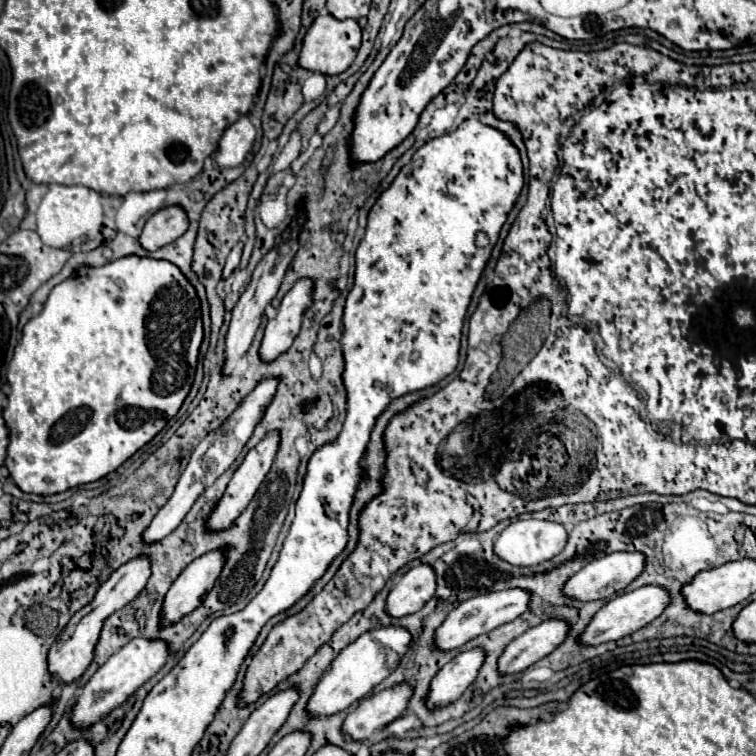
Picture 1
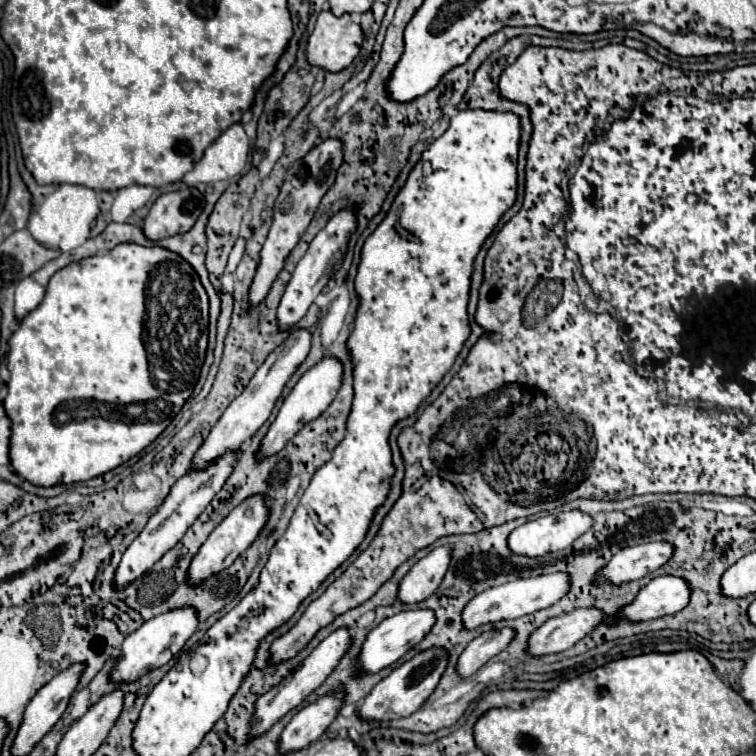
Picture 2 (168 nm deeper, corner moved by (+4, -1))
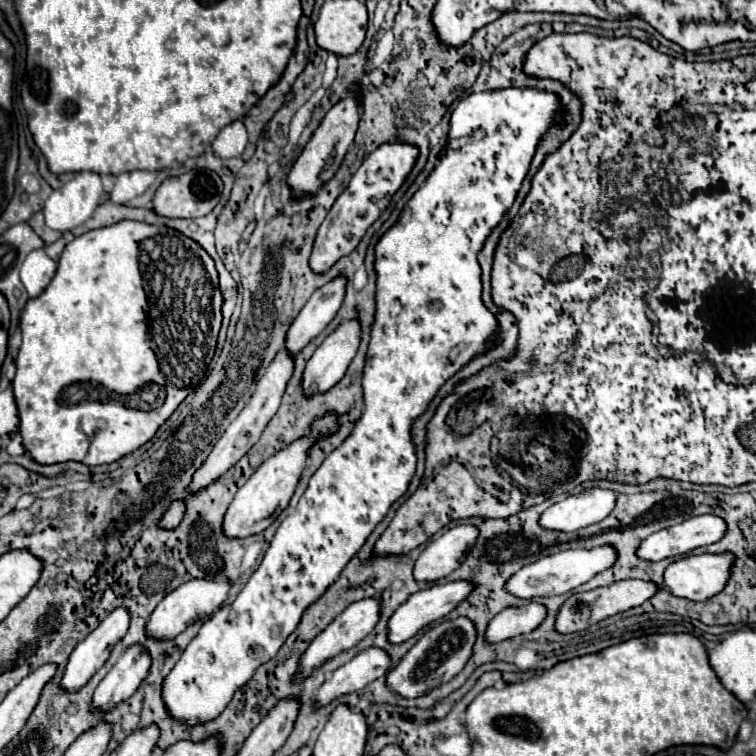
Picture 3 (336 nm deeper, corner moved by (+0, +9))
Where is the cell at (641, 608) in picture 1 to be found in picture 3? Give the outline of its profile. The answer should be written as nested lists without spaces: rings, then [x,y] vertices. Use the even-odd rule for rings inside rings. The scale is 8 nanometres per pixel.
[[[731,553],[689,555],[679,561],[673,561],[665,569],[663,585],[675,597],[707,601],[725,587],[731,565],[733,565]]]

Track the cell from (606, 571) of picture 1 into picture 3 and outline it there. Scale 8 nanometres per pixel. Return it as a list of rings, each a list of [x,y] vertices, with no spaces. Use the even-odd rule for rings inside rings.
[[[699,515],[645,537],[637,547],[637,557],[643,561],[661,561],[667,557],[685,555],[695,547],[719,541],[725,529],[727,525],[721,517]]]

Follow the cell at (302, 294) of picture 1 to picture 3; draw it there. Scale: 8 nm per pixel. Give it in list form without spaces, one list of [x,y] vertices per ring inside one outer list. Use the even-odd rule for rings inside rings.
[[[393,141],[381,145],[363,161],[359,171],[353,175],[349,187],[337,197],[325,221],[321,223],[321,229],[317,231],[313,253],[309,257],[309,267],[313,269],[313,273],[327,273],[341,257],[349,255],[359,245],[367,227],[383,213],[383,209],[389,205],[391,195],[401,187],[401,183],[409,175],[417,155],[417,147]]]

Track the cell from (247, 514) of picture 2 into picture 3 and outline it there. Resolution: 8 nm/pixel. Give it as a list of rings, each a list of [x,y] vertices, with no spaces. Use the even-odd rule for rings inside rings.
[[[325,415],[321,419],[315,419],[311,425],[311,435],[305,439],[299,439],[295,443],[291,443],[289,447],[281,449],[279,453],[275,453],[273,457],[269,457],[251,477],[249,481],[237,491],[233,503],[229,505],[225,519],[223,519],[223,533],[227,537],[237,537],[237,539],[245,539],[251,535],[259,535],[261,531],[265,531],[277,517],[279,513],[287,507],[297,481],[305,469],[307,463],[307,451],[311,447],[311,443],[323,435],[329,435],[337,429],[337,419],[335,415]]]

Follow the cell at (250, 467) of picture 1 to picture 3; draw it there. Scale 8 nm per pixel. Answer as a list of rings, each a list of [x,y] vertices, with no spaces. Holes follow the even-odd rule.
[[[343,321],[317,347],[313,357],[307,361],[301,379],[301,389],[305,389],[305,397],[325,393],[333,385],[337,385],[337,381],[341,381],[359,349],[359,335],[361,329],[357,321]]]

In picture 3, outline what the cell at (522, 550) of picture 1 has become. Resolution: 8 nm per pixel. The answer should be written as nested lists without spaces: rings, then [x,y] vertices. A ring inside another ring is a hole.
[[[589,489],[579,495],[571,495],[549,509],[539,517],[539,525],[551,531],[579,531],[593,523],[605,519],[615,507],[615,493],[605,489]]]

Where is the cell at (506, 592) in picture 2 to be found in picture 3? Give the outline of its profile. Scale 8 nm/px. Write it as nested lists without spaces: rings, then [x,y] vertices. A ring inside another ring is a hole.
[[[609,545],[595,547],[595,549],[561,551],[557,555],[549,555],[549,557],[543,557],[543,559],[539,559],[535,563],[529,563],[529,565],[521,567],[513,577],[509,577],[509,581],[505,581],[505,591],[513,593],[519,599],[563,595],[563,593],[569,593],[569,591],[577,589],[579,585],[587,583],[599,571],[609,569],[615,563],[615,559],[617,559],[615,549],[609,547]]]

